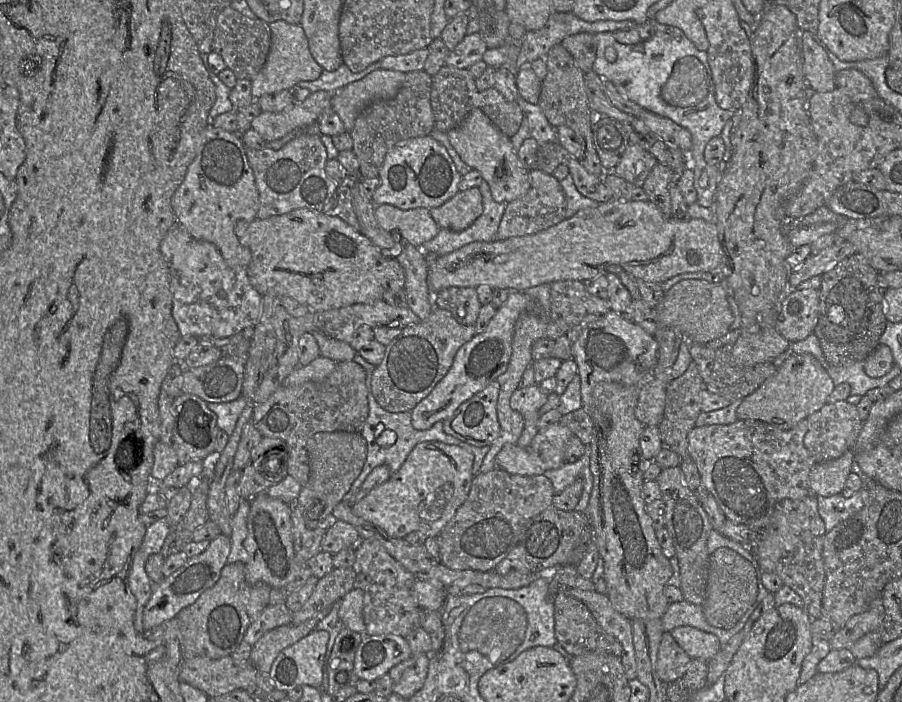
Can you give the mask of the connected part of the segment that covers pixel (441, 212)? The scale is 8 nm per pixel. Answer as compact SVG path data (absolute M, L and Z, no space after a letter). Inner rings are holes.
M478 187L458 191L439 207L429 213L440 229L460 232L468 228L482 213L482 196Z

